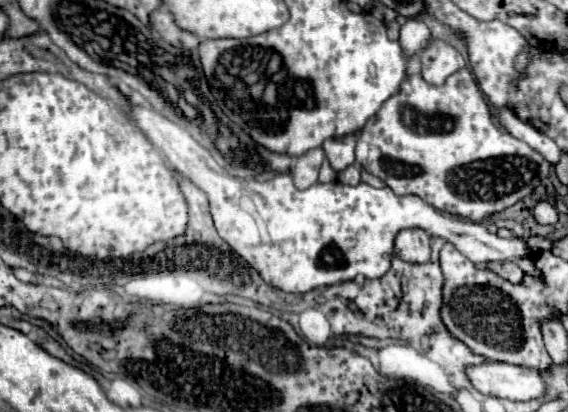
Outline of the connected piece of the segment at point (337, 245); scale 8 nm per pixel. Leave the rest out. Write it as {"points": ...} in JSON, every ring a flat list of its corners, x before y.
{"points":[[132,102,128,116,166,156,172,168,206,192,220,238,256,268,266,284,282,292,304,294,318,286,354,280,358,274,368,280,382,278,390,270,394,238,404,228,422,228,432,236,448,240,474,264,510,260,524,272,536,274,526,254,526,244,520,238,498,238,478,222,438,212,420,196,396,196,388,186,374,188,364,182,358,186,330,182,298,190,288,172,276,174,268,182,236,178,230,176,186,128,166,120,160,112]]}

